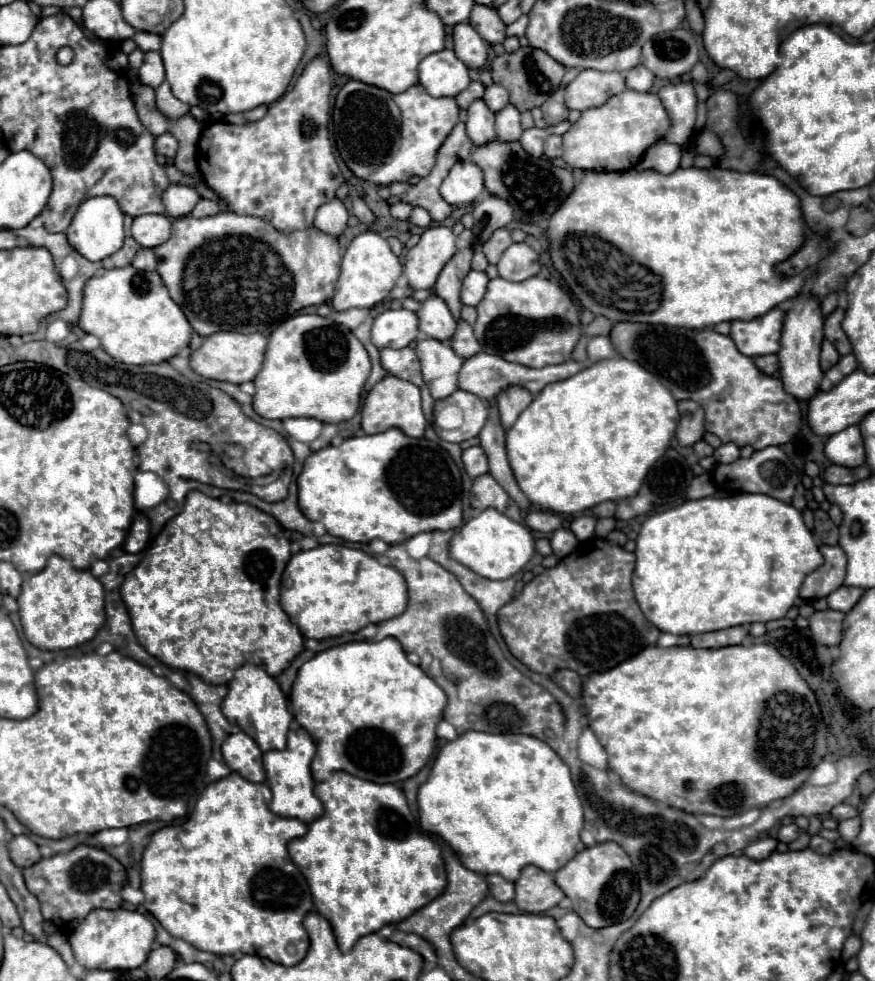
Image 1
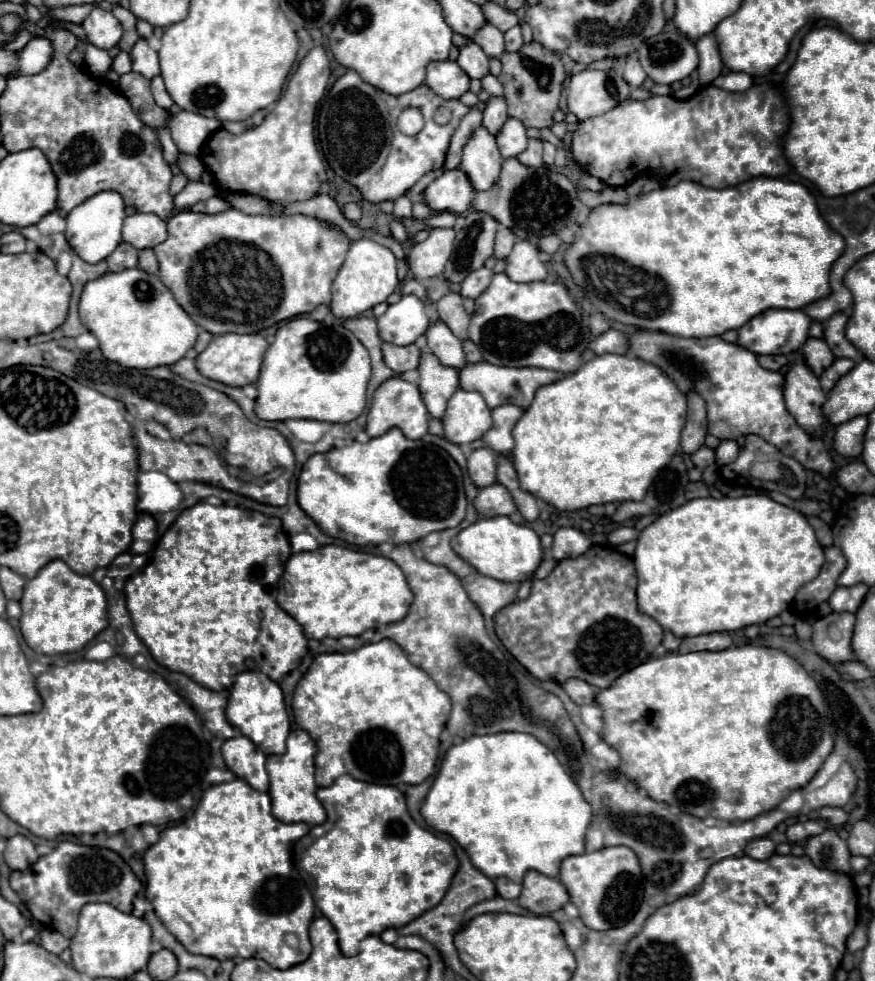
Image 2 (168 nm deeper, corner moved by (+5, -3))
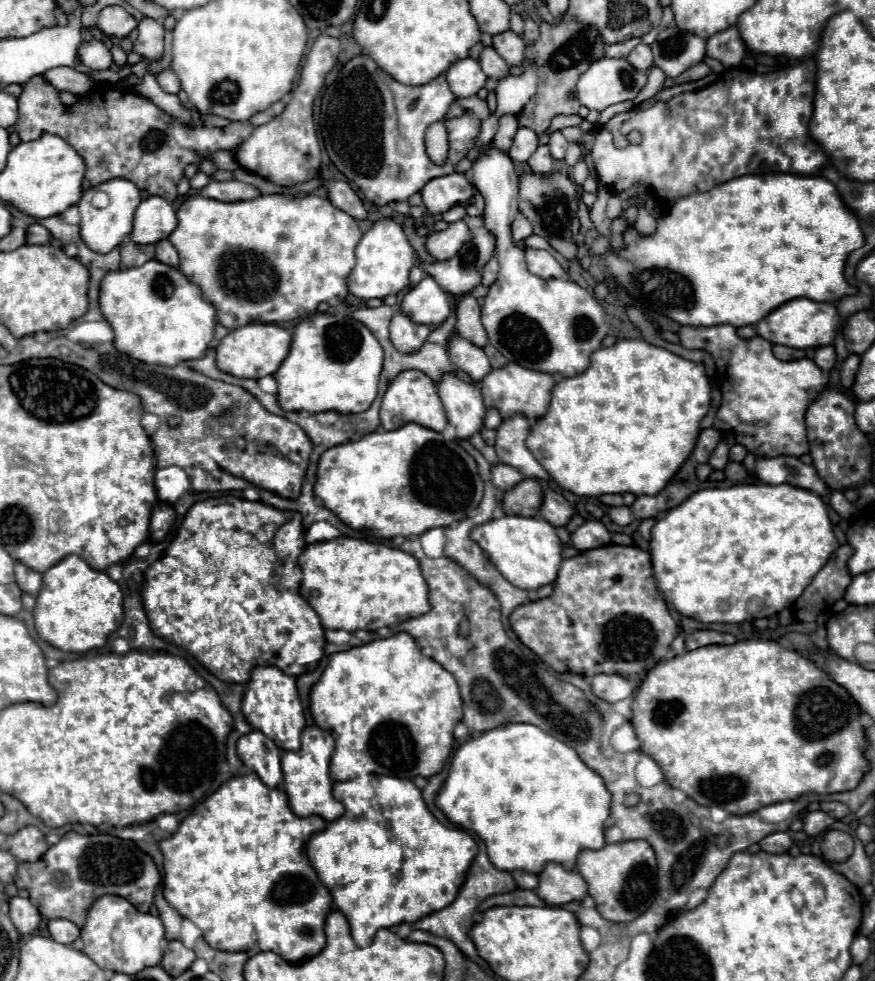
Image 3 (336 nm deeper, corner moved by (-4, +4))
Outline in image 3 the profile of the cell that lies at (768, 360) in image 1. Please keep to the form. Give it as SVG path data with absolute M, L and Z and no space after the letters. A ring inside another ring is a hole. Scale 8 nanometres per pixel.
M774 345L774 355L782 361L792 361L792 359L802 359L804 351L802 349L788 349L784 345Z

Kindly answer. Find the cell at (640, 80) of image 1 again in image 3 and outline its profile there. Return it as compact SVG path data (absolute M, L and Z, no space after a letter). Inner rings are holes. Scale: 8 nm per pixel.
M640 43L638 47L634 47L634 49L630 51L628 61L630 61L636 69L640 69L640 71L648 71L648 69L652 67L652 51L650 51L650 47L644 45L644 43Z

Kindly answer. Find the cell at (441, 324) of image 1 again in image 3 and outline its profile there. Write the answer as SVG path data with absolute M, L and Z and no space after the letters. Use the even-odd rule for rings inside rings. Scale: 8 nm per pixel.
M456 337L450 341L448 355L450 355L452 365L456 369L466 371L476 383L480 383L492 371L486 353L462 337Z

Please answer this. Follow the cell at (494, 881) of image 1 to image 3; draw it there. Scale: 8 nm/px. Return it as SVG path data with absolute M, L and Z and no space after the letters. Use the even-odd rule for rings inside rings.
M514 871L512 877L516 879L516 883L518 883L520 889L536 889L536 885L538 885L538 875L534 875L534 873Z

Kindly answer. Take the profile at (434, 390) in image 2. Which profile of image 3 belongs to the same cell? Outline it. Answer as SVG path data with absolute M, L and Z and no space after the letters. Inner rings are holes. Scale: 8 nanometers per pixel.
M446 373L438 383L438 395L448 415L444 439L466 441L482 431L486 407L478 387L464 383L454 373Z

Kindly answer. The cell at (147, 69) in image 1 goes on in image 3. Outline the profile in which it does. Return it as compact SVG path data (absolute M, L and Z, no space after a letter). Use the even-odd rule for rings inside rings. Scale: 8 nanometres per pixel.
M144 17L138 21L138 37L134 41L134 51L144 55L148 61L160 59L164 49L164 25L158 19Z

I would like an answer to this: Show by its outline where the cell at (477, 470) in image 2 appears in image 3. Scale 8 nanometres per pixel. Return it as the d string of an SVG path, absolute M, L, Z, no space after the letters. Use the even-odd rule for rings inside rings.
M498 463L498 465L492 467L492 483L494 483L498 489L502 489L502 491L512 489L512 487L518 485L522 479L524 479L524 477L522 477L514 467L510 467L510 465Z

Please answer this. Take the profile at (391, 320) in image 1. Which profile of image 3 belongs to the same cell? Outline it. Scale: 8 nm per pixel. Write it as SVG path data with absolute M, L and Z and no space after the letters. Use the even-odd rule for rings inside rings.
M426 275L414 289L404 295L400 309L414 323L424 325L440 325L454 311L450 295L430 275Z

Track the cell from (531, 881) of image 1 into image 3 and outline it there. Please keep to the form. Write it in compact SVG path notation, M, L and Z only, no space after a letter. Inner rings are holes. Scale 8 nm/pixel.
M548 863L540 873L536 893L548 905L566 905L570 901L582 901L588 893L588 885L578 871L566 871L560 863Z

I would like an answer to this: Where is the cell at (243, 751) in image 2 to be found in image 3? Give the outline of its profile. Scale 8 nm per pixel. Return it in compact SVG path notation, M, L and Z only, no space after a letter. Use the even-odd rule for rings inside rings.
M252 731L238 739L238 757L252 769L268 787L278 787L282 781L280 749L274 741L268 741L264 733Z

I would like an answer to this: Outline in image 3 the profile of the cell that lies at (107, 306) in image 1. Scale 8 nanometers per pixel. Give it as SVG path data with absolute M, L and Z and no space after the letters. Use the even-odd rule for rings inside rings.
M156 259L146 261L142 267L130 267L130 269L118 269L108 273L102 279L100 287L100 309L114 329L114 345L120 353L126 353L138 361L150 363L150 365L178 365L182 361L190 359L202 359L206 355L206 349L210 347L214 339L214 327L216 327L216 307L208 303L198 285L192 285L178 267L164 265Z

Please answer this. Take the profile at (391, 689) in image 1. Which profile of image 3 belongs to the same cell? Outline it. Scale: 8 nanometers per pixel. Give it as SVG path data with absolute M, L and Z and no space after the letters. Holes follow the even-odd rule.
M396 633L388 639L376 639L330 655L328 667L310 691L310 713L316 725L330 731L336 739L330 761L334 781L348 781L368 773L414 779L418 775L432 777L442 771L454 745L452 731L462 719L462 699L456 679L440 663L422 655L408 633Z

